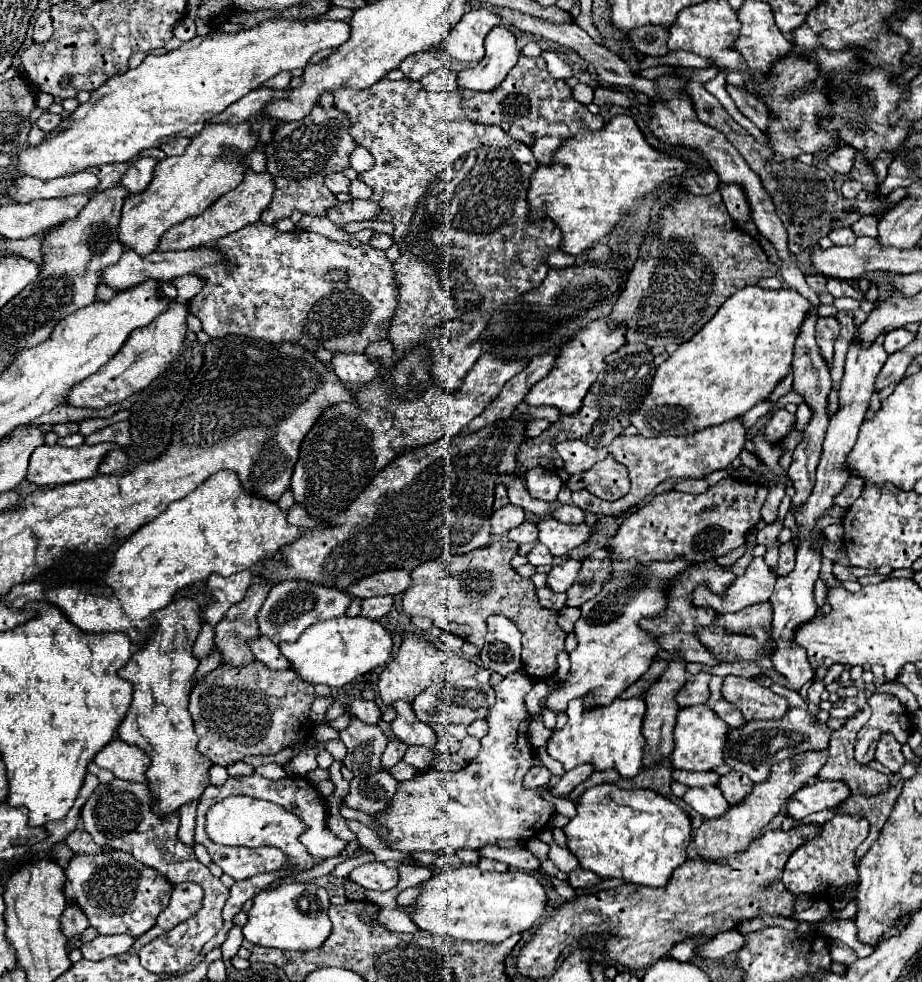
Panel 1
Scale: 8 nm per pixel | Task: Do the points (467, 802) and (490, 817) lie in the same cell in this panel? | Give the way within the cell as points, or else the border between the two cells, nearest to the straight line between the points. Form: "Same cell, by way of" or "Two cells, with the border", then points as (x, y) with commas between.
Same cell, by way of (479, 811)

